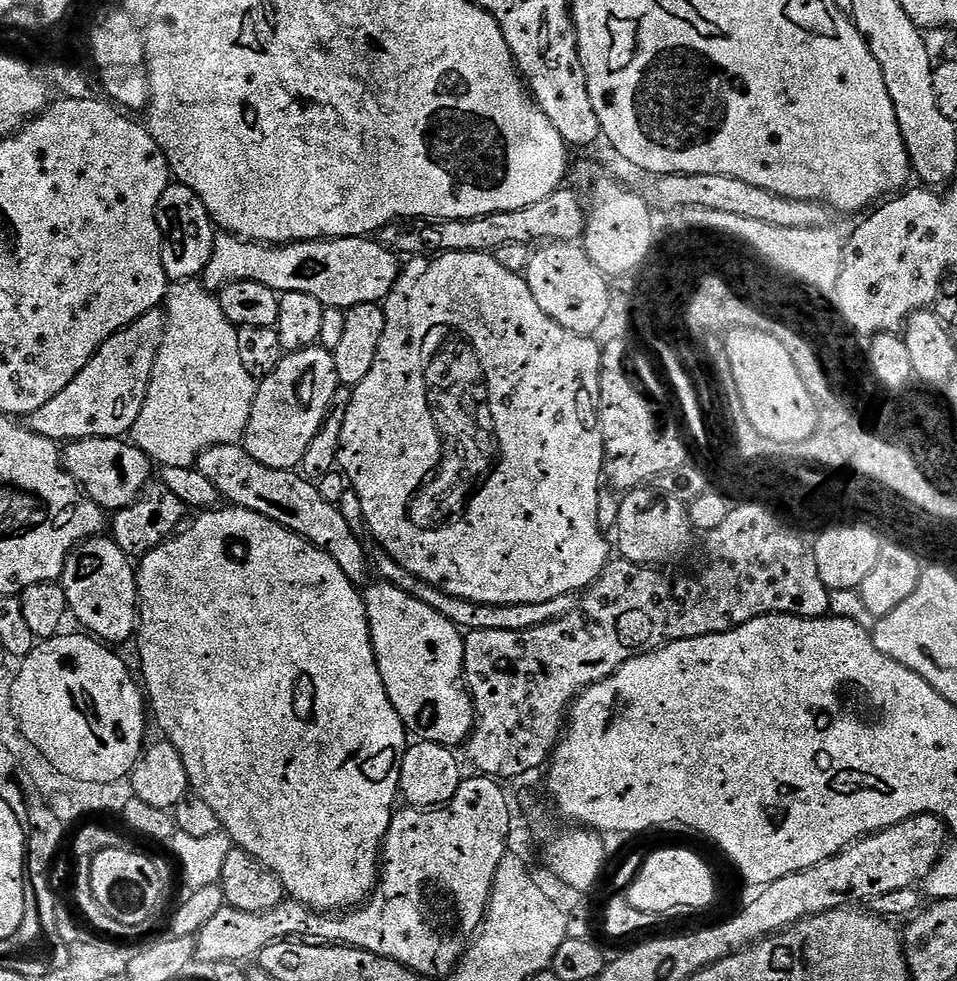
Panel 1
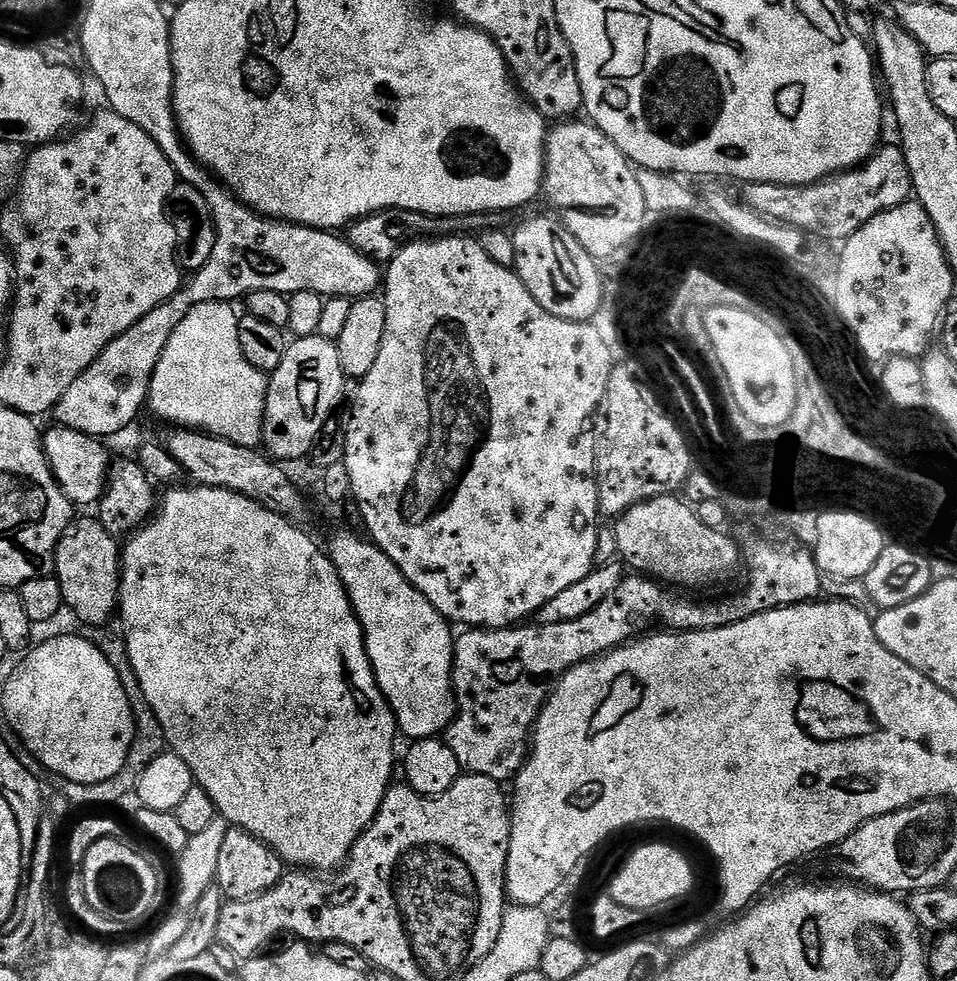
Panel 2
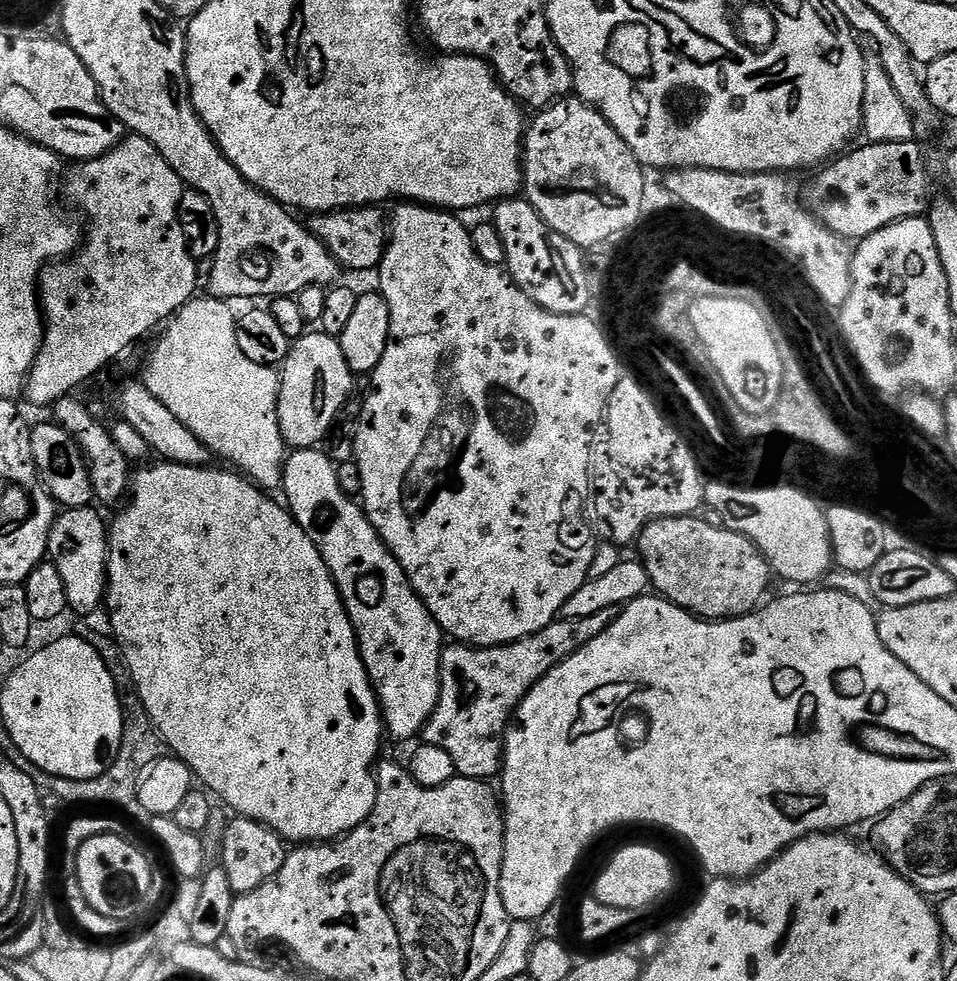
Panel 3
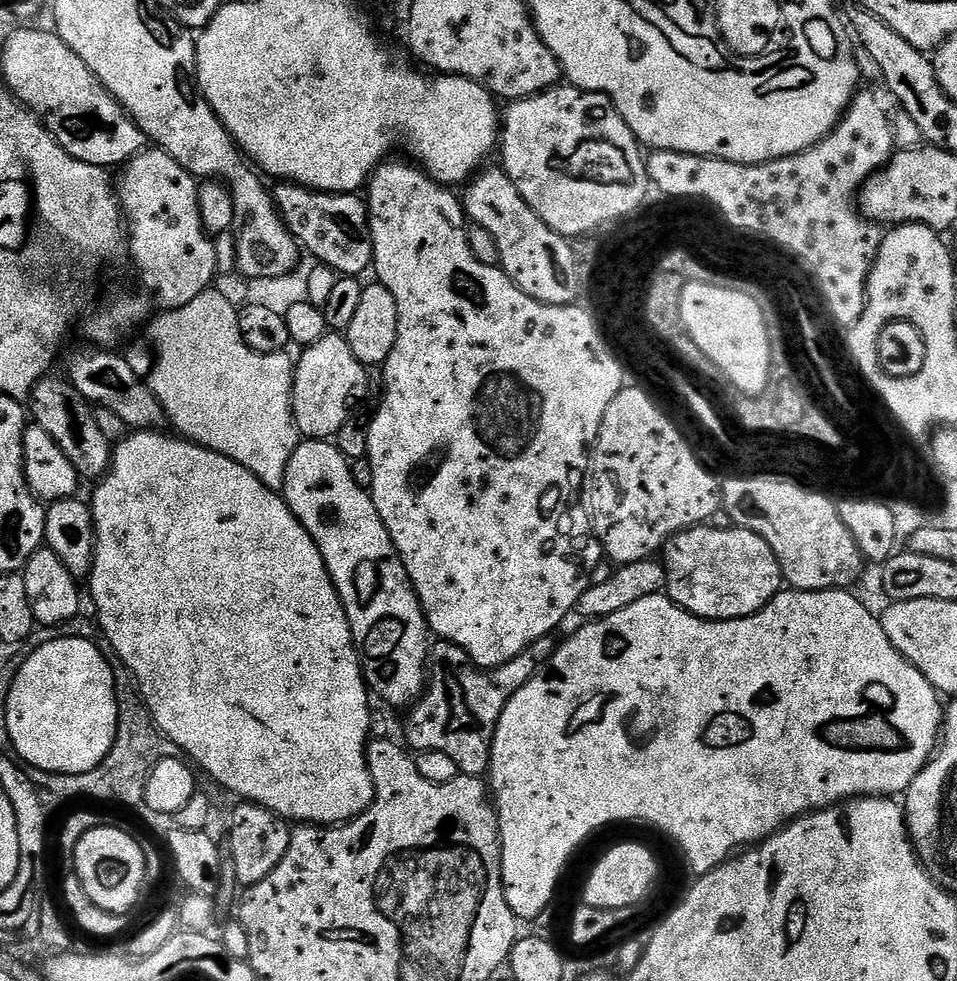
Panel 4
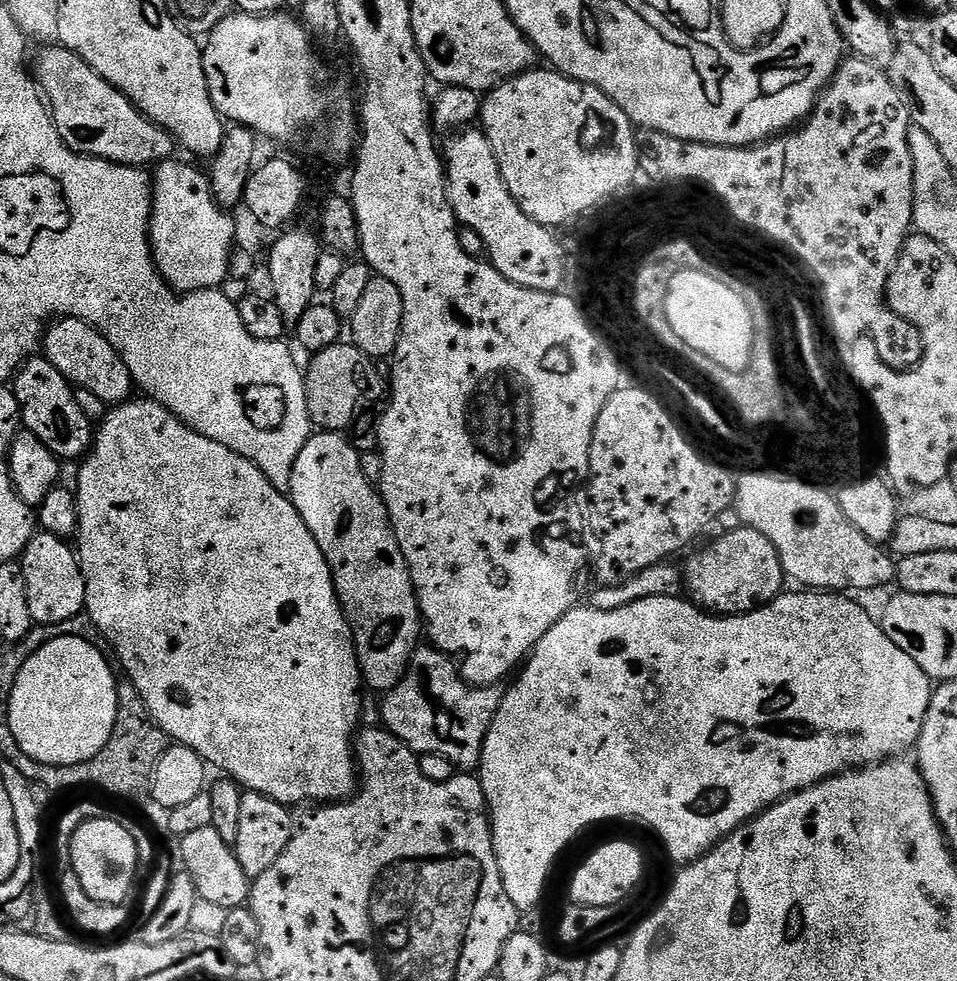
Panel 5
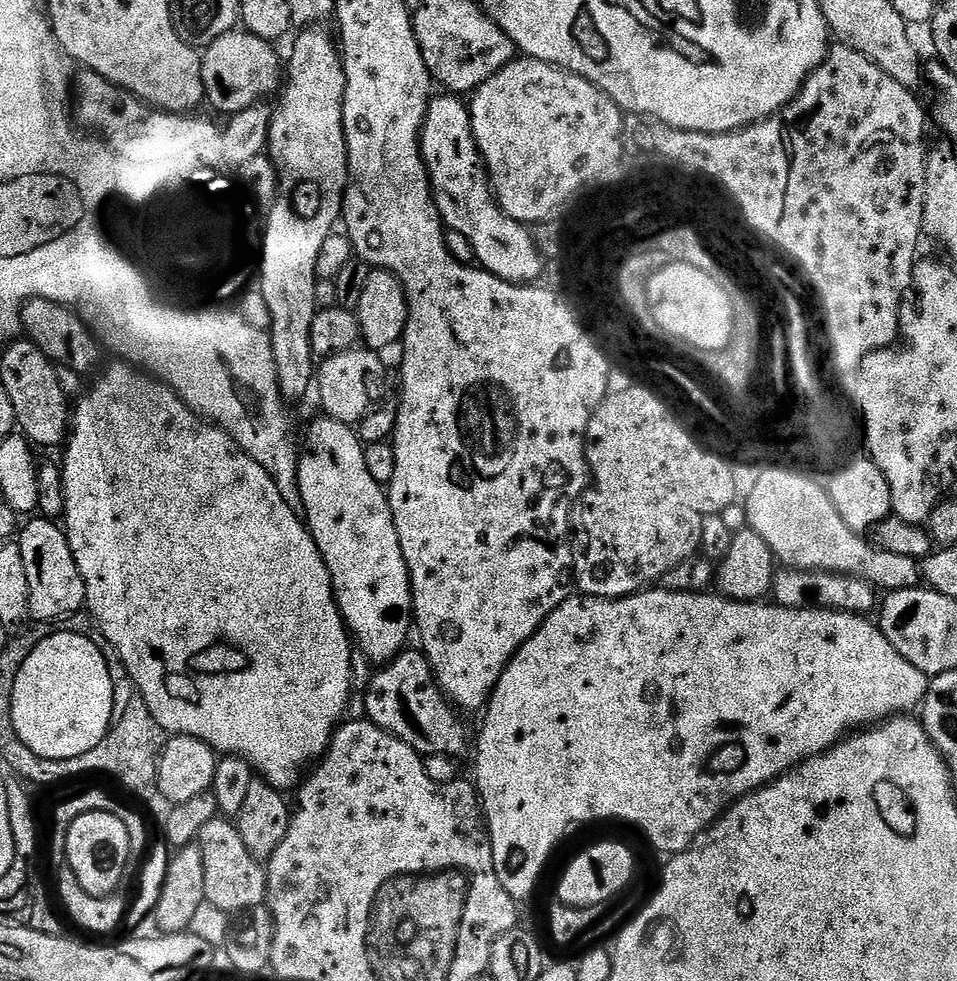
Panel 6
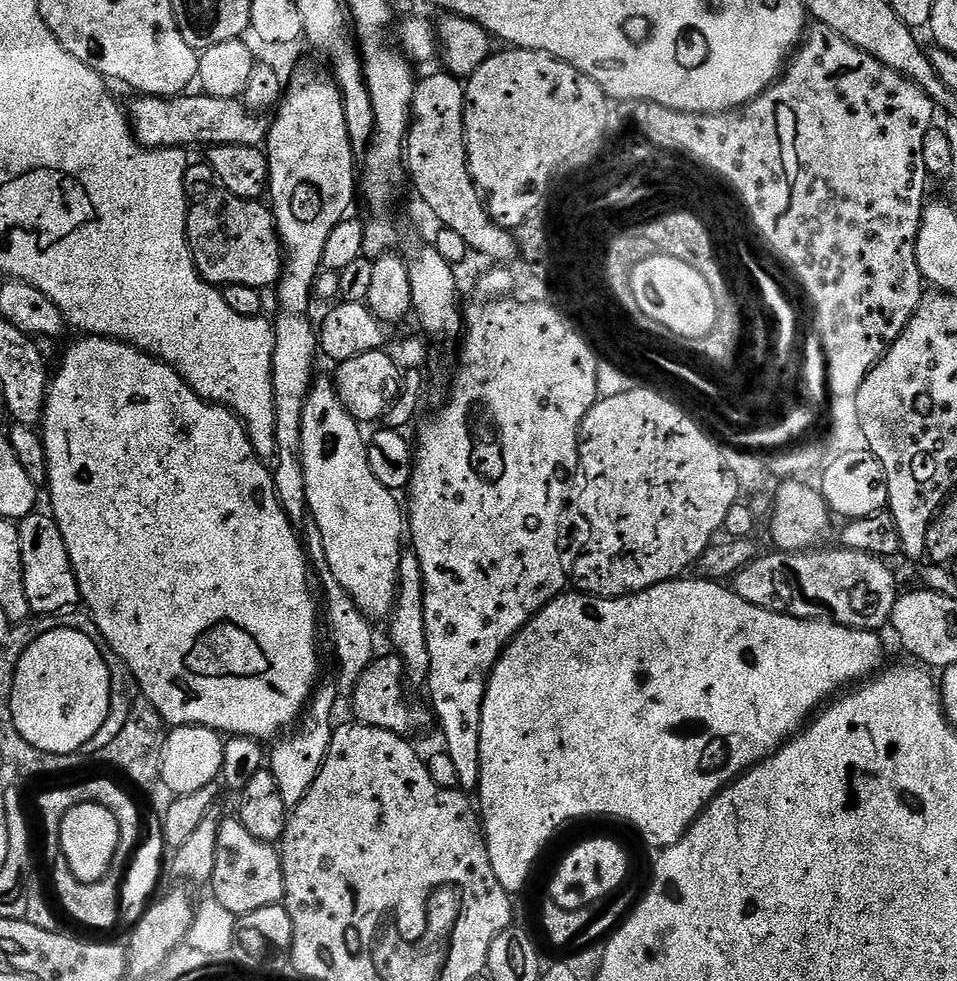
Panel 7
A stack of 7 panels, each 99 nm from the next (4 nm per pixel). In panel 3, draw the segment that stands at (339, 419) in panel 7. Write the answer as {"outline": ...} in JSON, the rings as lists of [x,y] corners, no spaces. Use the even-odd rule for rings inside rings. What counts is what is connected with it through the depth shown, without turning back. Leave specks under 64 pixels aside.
{"outline":[[[302,448],[285,459],[283,499],[293,520],[316,543],[336,579],[344,608],[356,631],[360,656],[380,700],[387,731],[397,742],[411,740],[423,733],[440,701],[442,629],[412,589],[404,567],[384,545],[363,507],[342,490],[340,473],[331,455],[320,451]]]}

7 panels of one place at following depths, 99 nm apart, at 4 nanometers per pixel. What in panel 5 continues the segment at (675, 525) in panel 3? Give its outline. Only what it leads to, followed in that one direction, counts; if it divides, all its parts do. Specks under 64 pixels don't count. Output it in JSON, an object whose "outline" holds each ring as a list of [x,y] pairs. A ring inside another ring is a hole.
{"outline":[[[747,526],[721,533],[712,544],[696,553],[682,570],[687,597],[697,607],[715,615],[735,616],[754,611],[775,600],[786,584],[777,548],[760,531]]]}

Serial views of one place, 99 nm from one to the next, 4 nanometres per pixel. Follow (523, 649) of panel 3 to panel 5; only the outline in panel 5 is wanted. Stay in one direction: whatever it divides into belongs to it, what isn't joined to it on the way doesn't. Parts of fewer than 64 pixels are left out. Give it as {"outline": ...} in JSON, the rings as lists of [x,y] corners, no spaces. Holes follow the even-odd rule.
{"outline":[[[435,646],[417,647],[413,652],[404,676],[396,685],[383,693],[379,701],[380,718],[383,727],[403,742],[410,751],[425,756],[442,754],[451,764],[460,770],[479,769],[486,734],[492,725],[494,714],[502,702],[505,689],[500,686],[477,686],[468,684],[460,676],[455,660]]]}

